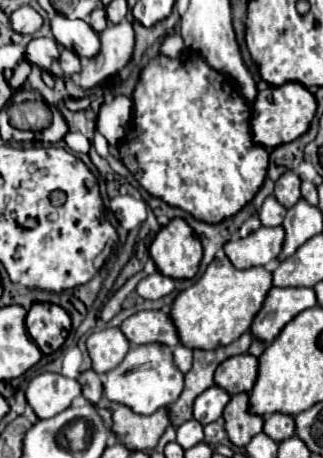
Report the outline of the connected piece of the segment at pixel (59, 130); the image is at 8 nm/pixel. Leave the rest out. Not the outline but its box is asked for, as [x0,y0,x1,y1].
[41,106,69,144]

